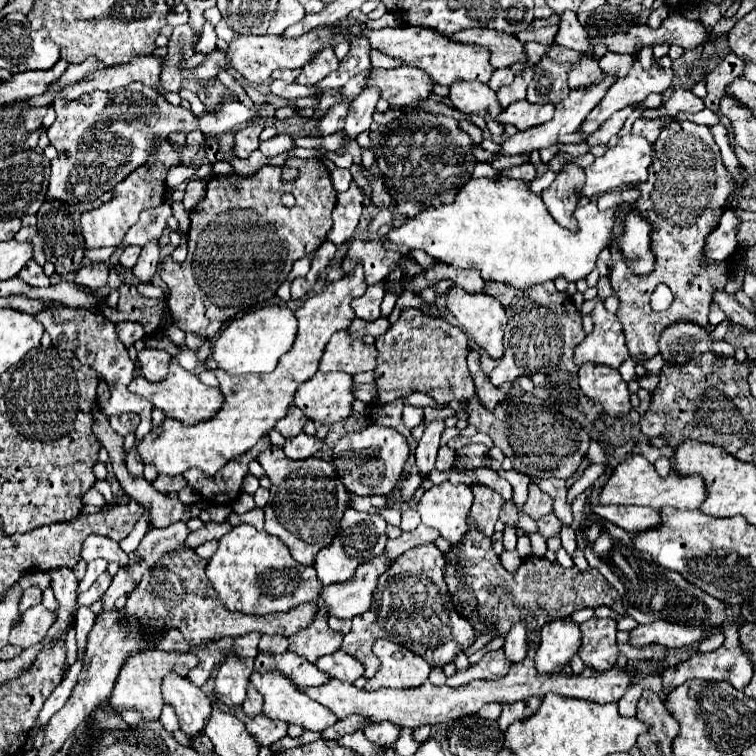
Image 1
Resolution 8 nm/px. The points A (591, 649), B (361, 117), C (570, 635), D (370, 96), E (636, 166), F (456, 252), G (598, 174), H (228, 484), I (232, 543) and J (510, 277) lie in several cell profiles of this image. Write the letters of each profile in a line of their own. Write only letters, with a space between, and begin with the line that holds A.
A
B D
C
E G
F J
H
I

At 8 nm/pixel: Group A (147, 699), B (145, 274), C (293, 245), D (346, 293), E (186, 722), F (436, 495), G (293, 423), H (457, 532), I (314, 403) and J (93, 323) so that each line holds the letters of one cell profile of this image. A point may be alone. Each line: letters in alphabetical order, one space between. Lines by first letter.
A
B
C
D
E
F H
G
I
J

